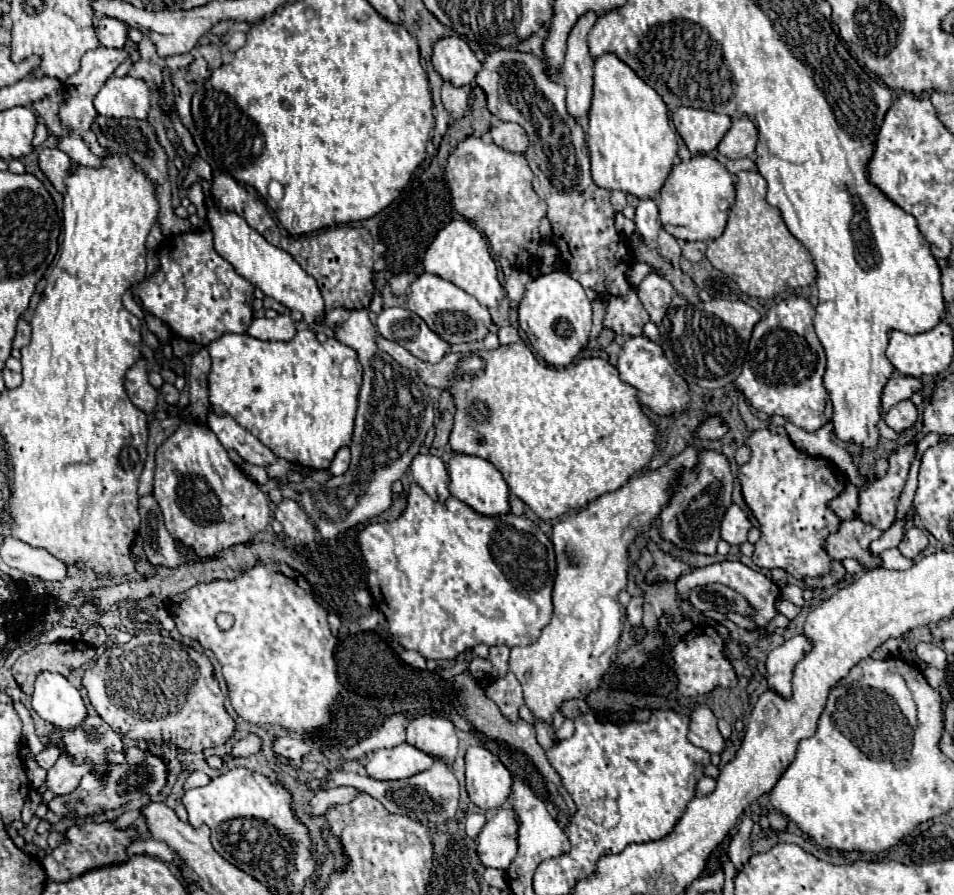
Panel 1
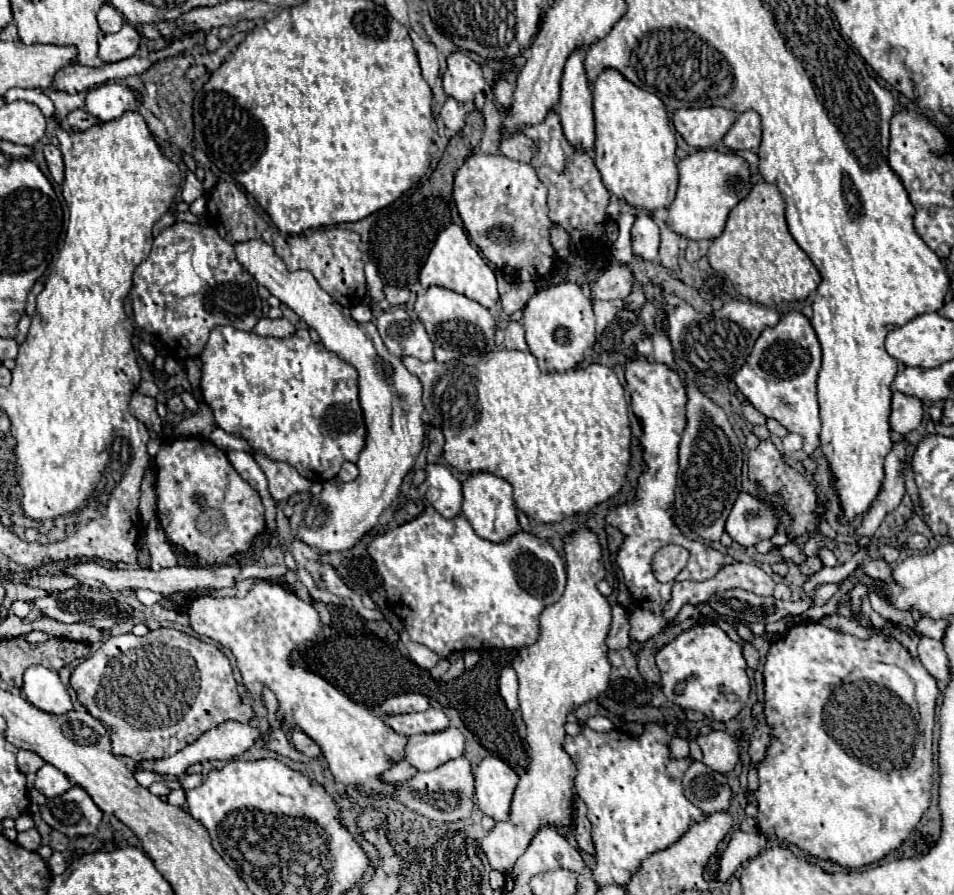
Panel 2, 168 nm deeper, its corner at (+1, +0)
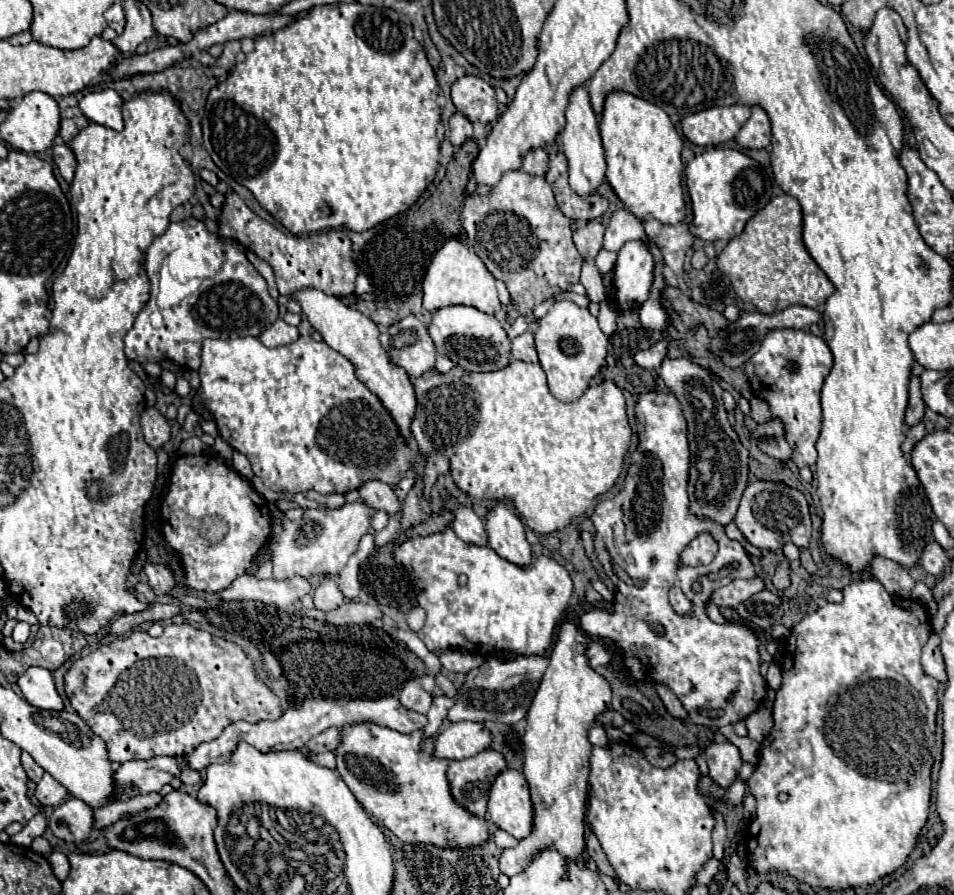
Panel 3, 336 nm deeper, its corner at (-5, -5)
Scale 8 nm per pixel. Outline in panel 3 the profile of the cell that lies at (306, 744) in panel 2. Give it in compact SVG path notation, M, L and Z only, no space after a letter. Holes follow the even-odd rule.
M331 727L325 729L323 733L311 737L311 741L307 741L305 749L311 749L313 753L325 753L325 751L335 751L337 745L341 741L341 731L339 727Z

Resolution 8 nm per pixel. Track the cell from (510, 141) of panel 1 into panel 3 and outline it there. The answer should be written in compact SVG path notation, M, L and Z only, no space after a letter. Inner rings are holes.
M533 149L523 159L523 171L529 175L545 175L549 169L549 155L545 149Z

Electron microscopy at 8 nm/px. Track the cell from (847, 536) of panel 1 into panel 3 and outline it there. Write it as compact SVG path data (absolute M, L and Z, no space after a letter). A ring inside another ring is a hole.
M919 421L917 425L913 425L913 427L907 429L907 439L905 439L905 443L903 443L903 453L905 453L907 457L911 457L911 449L913 449L913 445L915 445L919 439L923 439L925 433L927 433L927 431L925 431L923 421Z

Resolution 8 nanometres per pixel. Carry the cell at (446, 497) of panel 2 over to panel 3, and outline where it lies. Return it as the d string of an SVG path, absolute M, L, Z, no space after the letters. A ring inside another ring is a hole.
M455 509L453 511L455 521L453 521L453 531L457 533L459 539L471 543L471 545L487 545L487 531L485 523L473 513L473 509Z

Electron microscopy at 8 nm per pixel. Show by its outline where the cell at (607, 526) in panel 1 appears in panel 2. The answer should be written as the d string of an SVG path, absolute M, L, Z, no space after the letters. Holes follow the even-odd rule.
M579 528L565 536L565 566L565 592L555 604L541 612L537 642L521 648L511 660L511 668L519 678L519 704L527 726L525 740L531 762L515 788L509 818L497 822L481 842L481 850L485 852L491 868L497 868L503 874L511 872L513 864L527 850L531 838L541 826L567 826L571 822L575 764L561 748L565 740L563 726L569 712L589 702L609 686L611 664L605 640L611 628L611 606L597 590L597 582L605 580L607 572L603 566L599 536L593 530Z

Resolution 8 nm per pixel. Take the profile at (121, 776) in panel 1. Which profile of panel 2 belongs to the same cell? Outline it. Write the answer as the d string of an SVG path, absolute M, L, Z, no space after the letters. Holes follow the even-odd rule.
M73 786L63 796L51 798L41 808L41 814L51 828L67 834L69 838L93 834L103 818L103 812L81 786Z

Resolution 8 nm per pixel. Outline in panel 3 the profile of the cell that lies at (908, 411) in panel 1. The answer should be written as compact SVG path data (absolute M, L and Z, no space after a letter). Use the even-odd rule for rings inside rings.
M911 375L909 405L907 405L905 421L907 421L907 425L915 425L923 419L923 415L925 415L925 403L923 403L923 395L921 395L921 381L917 375Z

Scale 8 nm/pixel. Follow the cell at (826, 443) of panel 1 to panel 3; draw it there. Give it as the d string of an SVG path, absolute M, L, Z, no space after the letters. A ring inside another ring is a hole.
M754 397L750 401L751 412L750 416L759 424L766 423L771 419L771 414L769 411L768 404L759 399L758 397Z

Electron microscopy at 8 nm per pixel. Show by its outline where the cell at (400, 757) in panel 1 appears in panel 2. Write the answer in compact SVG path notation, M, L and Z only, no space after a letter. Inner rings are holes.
M455 728L435 734L417 734L407 738L403 760L407 760L419 772L429 772L453 758L459 758L463 754L463 746L465 736Z

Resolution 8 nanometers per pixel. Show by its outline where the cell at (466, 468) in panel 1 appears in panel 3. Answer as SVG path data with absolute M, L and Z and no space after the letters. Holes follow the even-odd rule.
M497 503L487 515L489 547L503 559L519 567L529 567L533 561L531 545L525 539L525 529L511 503Z

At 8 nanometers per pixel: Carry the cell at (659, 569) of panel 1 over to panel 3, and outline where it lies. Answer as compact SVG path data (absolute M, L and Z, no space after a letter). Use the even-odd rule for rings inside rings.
M643 393L635 405L635 423L639 445L631 453L629 465L629 479L625 479L623 489L611 497L601 501L595 507L590 517L595 529L595 553L607 577L611 577L617 585L615 609L607 613L603 609L591 609L579 617L579 627L589 637L599 637L611 641L625 653L625 667L635 681L645 683L661 683L669 687L677 699L683 703L687 713L691 715L693 723L705 725L709 729L717 729L727 723L743 721L747 715L759 709L765 693L767 683L759 673L759 637L757 633L745 623L715 623L707 617L705 605L715 589L731 583L733 579L751 579L757 575L755 565L747 551L741 547L739 541L731 541L723 525L717 521L707 521L705 517L695 517L689 511L689 497L687 497L687 481L689 481L689 445L687 445L687 423L681 411L679 401L673 393ZM699 531L711 531L719 541L719 553L709 565L681 565L679 557L681 551L695 539ZM737 565L725 577L713 579L713 573L721 571L723 567ZM677 585L683 593L693 601L695 615L693 617L679 617L671 603L669 603L669 589Z

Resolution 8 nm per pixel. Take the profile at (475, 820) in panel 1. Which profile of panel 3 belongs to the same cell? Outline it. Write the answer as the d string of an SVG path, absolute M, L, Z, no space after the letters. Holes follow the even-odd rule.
M495 831L495 835L493 835L493 841L495 841L495 845L499 847L499 849L509 849L509 847L517 847L519 845L519 841L515 839L515 837L511 837L509 833L505 833L505 831Z

